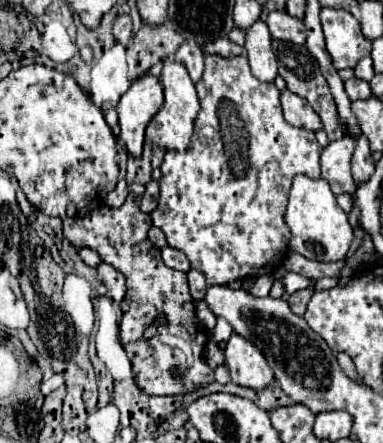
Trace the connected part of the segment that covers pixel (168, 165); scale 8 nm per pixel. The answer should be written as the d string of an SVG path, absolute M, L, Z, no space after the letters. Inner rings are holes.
M240 54L236 58L222 58L222 56L206 56L206 70L200 82L196 82L196 92L200 98L200 112L196 118L196 128L194 128L194 136L192 136L192 146L190 150L184 153L176 151L167 151L164 156L164 162L160 166L162 170L162 180L160 180L160 200L158 200L158 208L150 214L152 224L158 226L164 234L166 234L166 242L168 246L184 252L192 264L194 270L202 272L206 276L208 286L224 286L224 284L232 284L234 280L244 280L244 278L258 278L264 274L272 274L276 266L280 266L280 262L284 260L284 254L288 252L288 240L290 240L290 230L288 224L284 222L284 210L286 210L286 202L288 202L288 192L292 186L292 178L296 174L304 174L310 178L318 178L320 176L320 154L322 154L322 146L316 142L316 136L312 130L306 128L296 128L290 126L284 116L282 116L282 104L280 104L280 90L272 84L272 82L260 82L248 66L248 58L246 54Z

